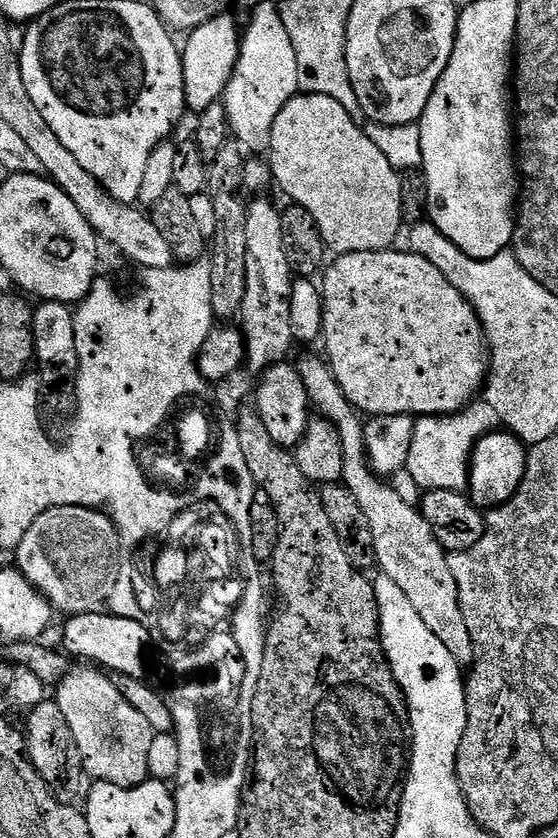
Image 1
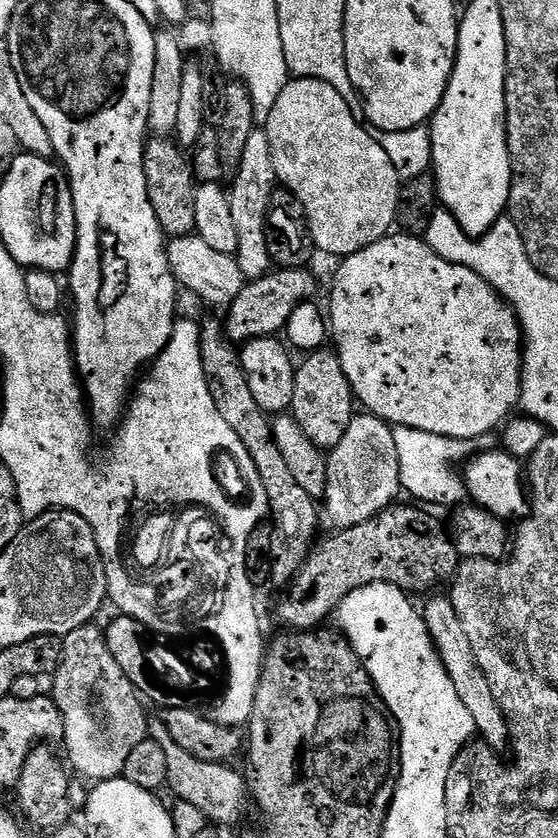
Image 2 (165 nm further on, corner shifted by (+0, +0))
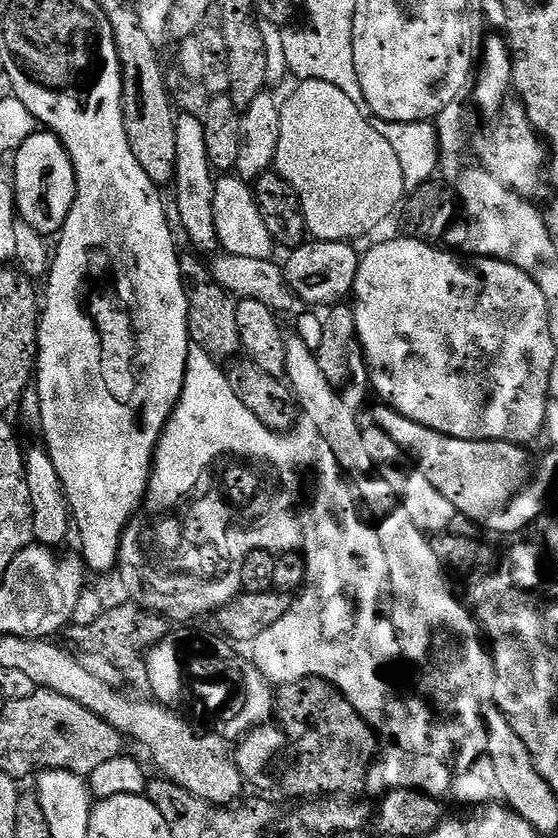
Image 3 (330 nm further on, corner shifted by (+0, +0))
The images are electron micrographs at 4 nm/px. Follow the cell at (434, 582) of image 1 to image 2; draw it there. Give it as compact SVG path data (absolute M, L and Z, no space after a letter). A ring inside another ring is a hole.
M447 595L434 597L428 605L423 605L422 615L432 645L436 647L436 653L440 656L450 682L454 682L454 690L457 691L458 698L462 698L466 710L470 710L470 718L474 718L479 739L489 744L497 754L503 753L503 748L505 751L510 744L508 720L504 717L502 706L498 706L498 698L494 698L494 690L490 690L490 682L486 679L486 674L482 674L482 666L478 666L478 658L474 658L474 646L470 646L470 637L466 635L466 630L454 610L451 599Z

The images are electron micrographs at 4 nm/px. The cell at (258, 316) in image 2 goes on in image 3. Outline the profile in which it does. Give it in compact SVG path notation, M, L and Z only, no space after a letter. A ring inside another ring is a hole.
M309 239L307 242L301 242L293 247L287 254L288 261L283 261L284 278L288 283L288 288L296 297L297 301L306 303L308 306L316 306L312 304L324 304L323 306L335 306L345 299L351 293L354 286L354 278L358 272L360 265L361 253L355 252L351 243L343 240L318 240Z

